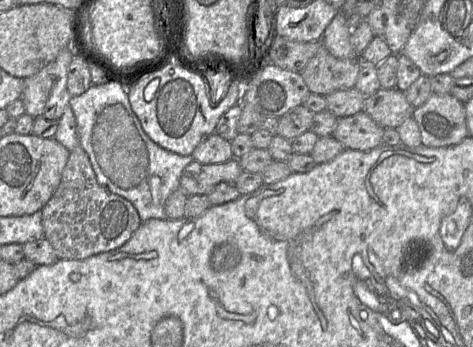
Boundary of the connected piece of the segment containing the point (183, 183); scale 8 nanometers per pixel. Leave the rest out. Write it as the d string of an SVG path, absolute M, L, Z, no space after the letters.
M238 159L219 164L189 163L180 176L180 189L188 196L207 195L221 182L234 183L243 172Z

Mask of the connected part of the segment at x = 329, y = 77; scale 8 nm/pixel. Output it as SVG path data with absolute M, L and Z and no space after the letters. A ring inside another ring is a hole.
M324 45L299 73L312 93L328 95L338 90L354 88L361 61L333 56Z

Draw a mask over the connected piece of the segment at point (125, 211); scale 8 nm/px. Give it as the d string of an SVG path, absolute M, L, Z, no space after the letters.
M80 145L70 151L60 184L41 214L44 239L49 241L58 259L67 260L83 260L115 250L124 245L142 223L128 200L98 183L89 157Z

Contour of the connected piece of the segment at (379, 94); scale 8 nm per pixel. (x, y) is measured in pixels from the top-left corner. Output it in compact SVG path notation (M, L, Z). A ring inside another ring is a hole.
M380 88L375 93L366 95L363 112L383 128L396 128L412 117L414 109L404 92L397 88Z

